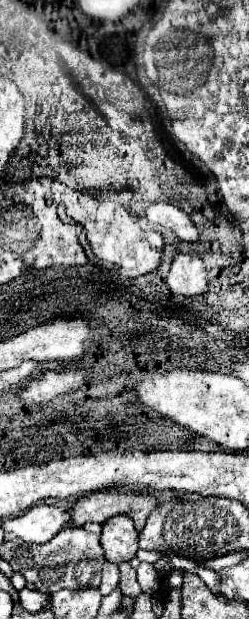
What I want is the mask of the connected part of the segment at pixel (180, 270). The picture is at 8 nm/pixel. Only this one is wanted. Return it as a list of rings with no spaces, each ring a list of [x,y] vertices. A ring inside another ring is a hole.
[[[176,254],[166,282],[174,294],[196,296],[196,294],[206,292],[208,276],[198,256]]]

